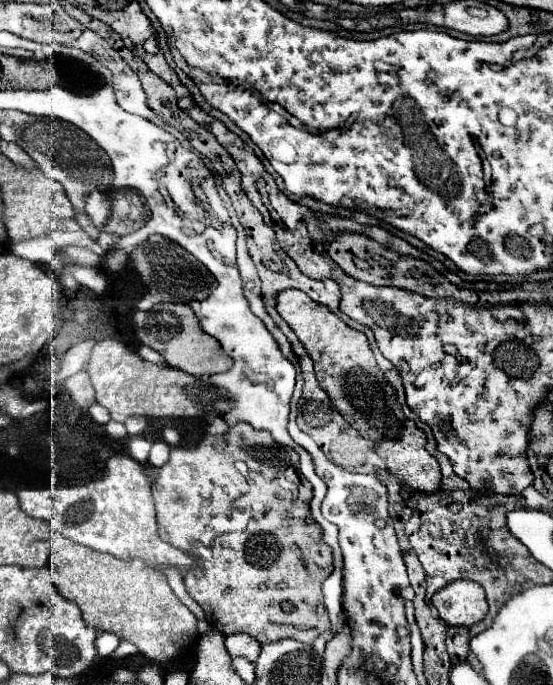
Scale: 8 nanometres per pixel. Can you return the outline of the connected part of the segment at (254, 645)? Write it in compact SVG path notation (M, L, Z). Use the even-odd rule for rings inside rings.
M236 633L236 635L226 637L226 649L232 657L242 655L248 661L256 663L258 653L260 653L260 643L256 639L252 639L250 635L246 635L246 633Z

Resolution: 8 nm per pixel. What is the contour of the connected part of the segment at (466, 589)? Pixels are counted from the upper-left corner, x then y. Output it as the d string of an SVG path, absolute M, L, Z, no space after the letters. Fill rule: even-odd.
M452 581L432 597L432 605L438 609L440 619L446 625L474 625L484 619L488 603L484 591L474 581Z

